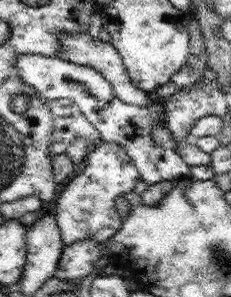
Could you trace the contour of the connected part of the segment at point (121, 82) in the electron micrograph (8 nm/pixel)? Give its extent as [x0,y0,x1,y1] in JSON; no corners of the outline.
[59,32,155,106]

